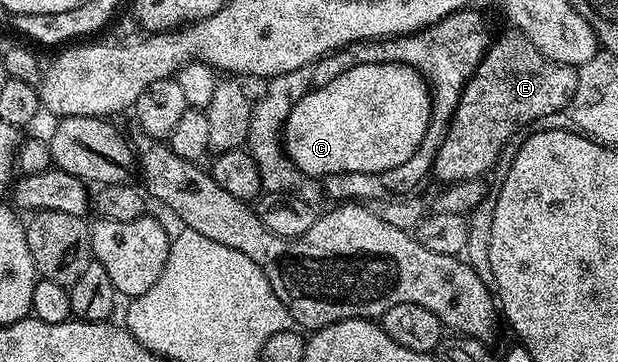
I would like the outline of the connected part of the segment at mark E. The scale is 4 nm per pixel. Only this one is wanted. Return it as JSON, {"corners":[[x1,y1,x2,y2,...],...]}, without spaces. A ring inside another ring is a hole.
{"corners":[[507,30,504,36,499,36,490,41,490,48,485,52,484,57,481,58,480,65,477,66,476,72,468,79,468,84,464,86,464,92,461,94,460,101,457,103,456,113,453,114,451,125,448,133,445,134,445,142,441,145,441,150,437,150,437,158,435,159,435,167,433,169,434,179,439,179,443,186,455,184,459,180,477,179,484,174,490,173,491,168,499,160,499,156,503,153,503,149,508,147,511,135,520,128,526,129,529,122,533,122,537,118,545,118,549,114,553,114,557,110,561,110,571,99,575,93,575,77,577,75,576,69,570,64,558,64,556,60,546,60,541,54,541,50,537,50,537,46,533,46,533,42,529,42,529,38,525,38,521,32,514,30]]}

